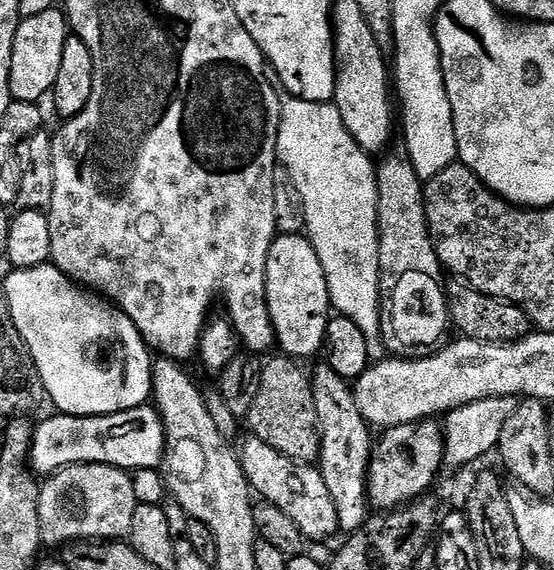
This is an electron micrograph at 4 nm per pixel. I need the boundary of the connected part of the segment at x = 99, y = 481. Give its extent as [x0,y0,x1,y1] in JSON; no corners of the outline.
[40,462,138,547]

